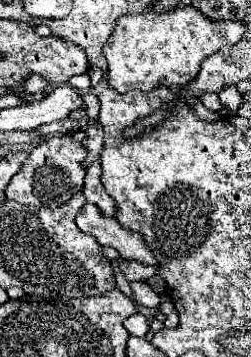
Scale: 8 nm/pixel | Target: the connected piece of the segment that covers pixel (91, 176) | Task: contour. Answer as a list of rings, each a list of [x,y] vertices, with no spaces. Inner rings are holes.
[[[94,162],[88,172],[86,172],[86,180],[84,180],[84,196],[88,202],[96,204],[104,216],[114,216],[114,210],[116,210],[116,202],[108,196],[108,192],[104,190],[102,182],[100,182],[100,174],[102,174],[102,168],[100,168],[100,162]]]

